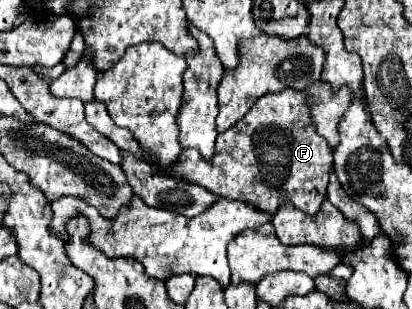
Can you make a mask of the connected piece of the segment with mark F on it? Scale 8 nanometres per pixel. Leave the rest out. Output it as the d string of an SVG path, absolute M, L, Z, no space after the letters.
M284 88L264 94L236 126L218 134L216 152L210 160L204 160L198 150L184 148L170 166L170 176L192 180L220 198L250 204L260 212L274 214L278 204L288 200L304 214L314 214L326 198L332 168L332 150L316 132L308 108L308 92Z

